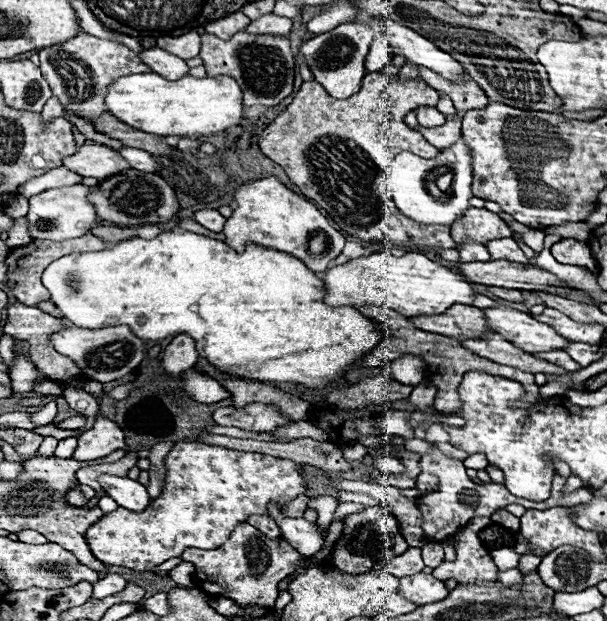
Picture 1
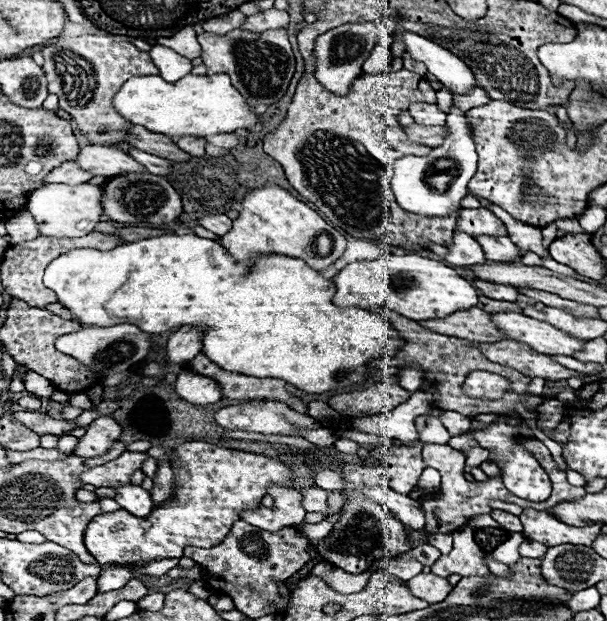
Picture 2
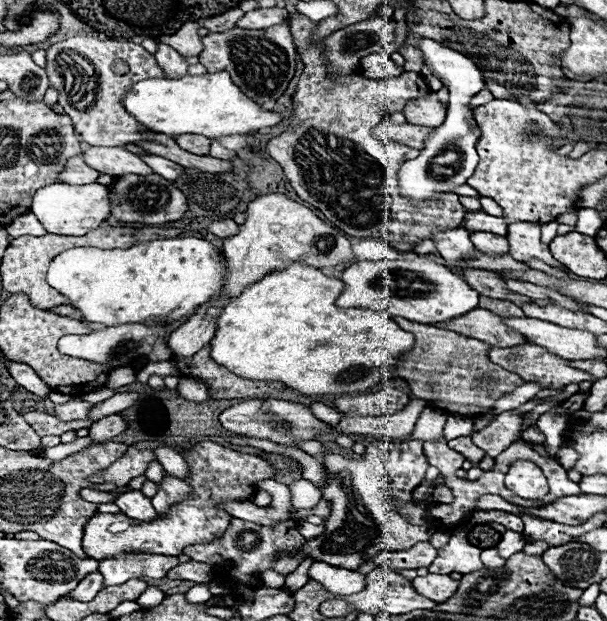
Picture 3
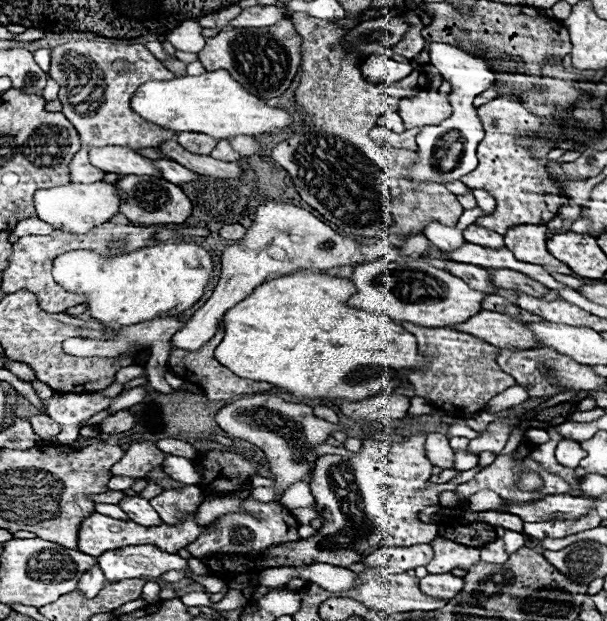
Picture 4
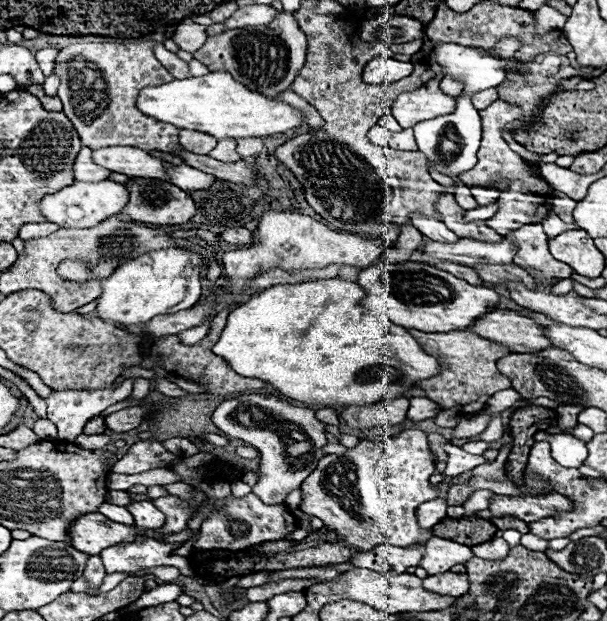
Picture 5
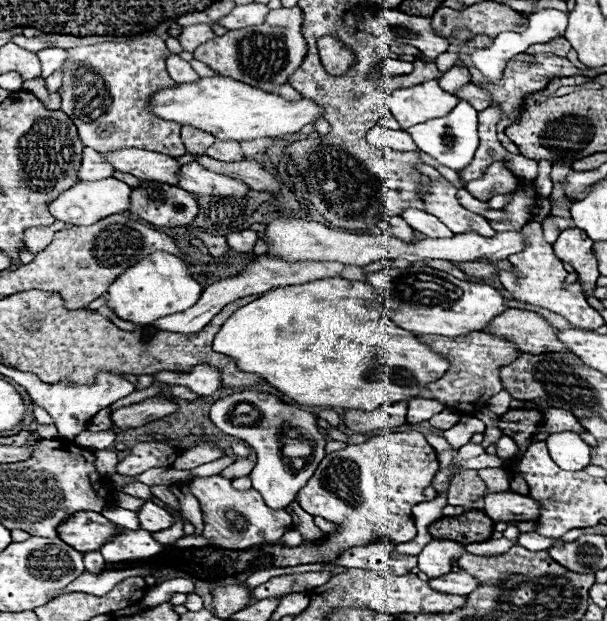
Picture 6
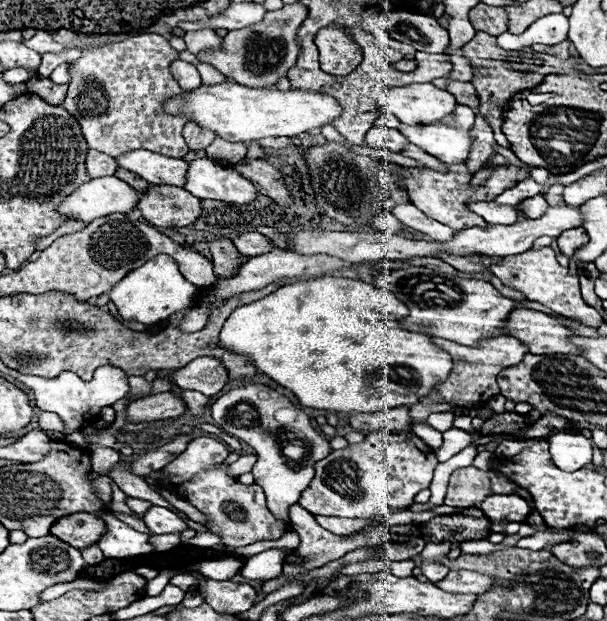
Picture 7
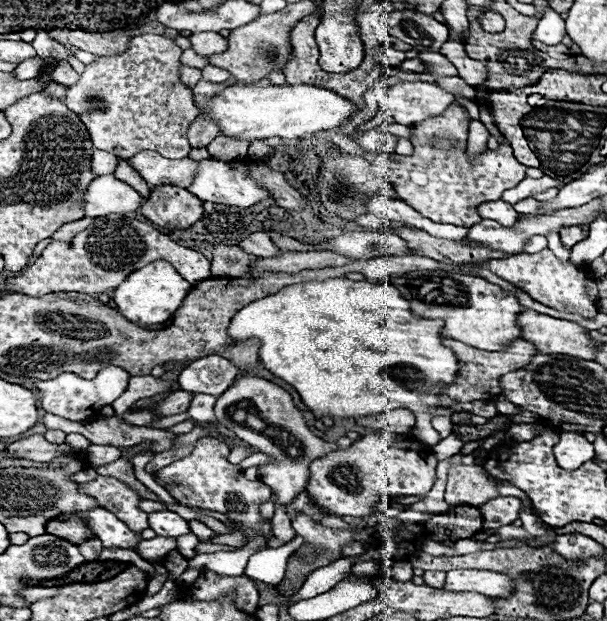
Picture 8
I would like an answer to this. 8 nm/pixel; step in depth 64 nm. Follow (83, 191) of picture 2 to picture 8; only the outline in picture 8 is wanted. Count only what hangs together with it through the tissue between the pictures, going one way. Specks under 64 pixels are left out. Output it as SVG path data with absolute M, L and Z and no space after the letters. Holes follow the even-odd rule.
M108 174L108 176L96 176L90 182L90 186L86 186L80 206L88 218L108 214L126 216L138 210L142 200L144 198L132 186L114 178L114 174Z

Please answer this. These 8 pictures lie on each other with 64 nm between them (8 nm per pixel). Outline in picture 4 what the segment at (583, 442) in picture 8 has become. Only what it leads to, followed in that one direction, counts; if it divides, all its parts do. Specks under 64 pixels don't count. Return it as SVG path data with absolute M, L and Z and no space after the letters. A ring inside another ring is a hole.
M530 428L525 432L525 436L535 444L541 444L550 440L549 434L544 429ZM564 438L558 446L556 446L556 458L562 466L566 468L578 468L578 462L586 456L586 452L578 446L578 442Z

